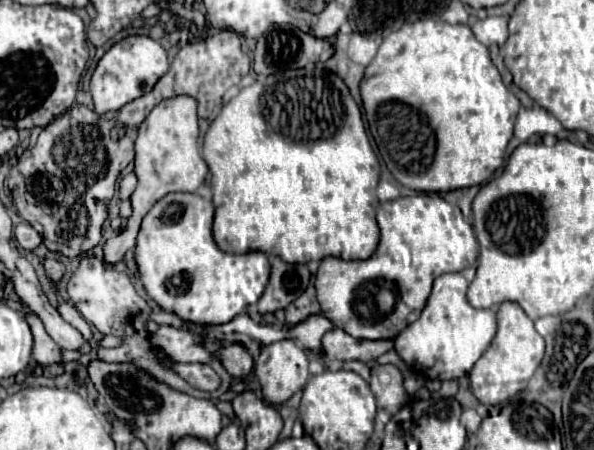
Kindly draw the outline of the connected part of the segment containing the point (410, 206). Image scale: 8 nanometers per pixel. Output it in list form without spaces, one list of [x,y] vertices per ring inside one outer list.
[[[421,192],[391,202],[379,202],[376,220],[381,228],[381,242],[377,252],[367,260],[321,260],[315,288],[325,318],[355,338],[391,340],[419,318],[433,278],[441,274],[461,274],[469,290],[481,254],[473,230],[473,202],[471,214],[465,218],[459,206],[449,204],[441,194],[445,192]]]

